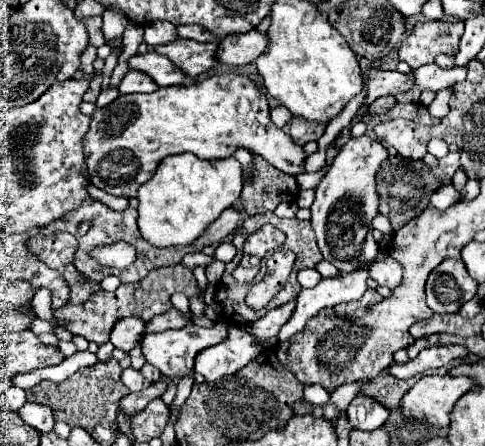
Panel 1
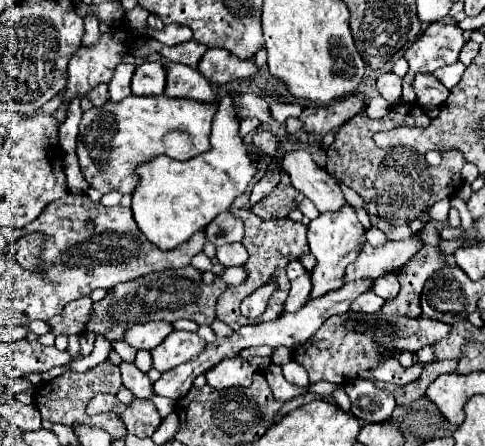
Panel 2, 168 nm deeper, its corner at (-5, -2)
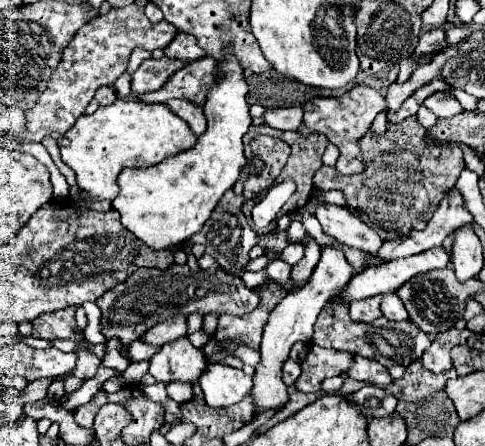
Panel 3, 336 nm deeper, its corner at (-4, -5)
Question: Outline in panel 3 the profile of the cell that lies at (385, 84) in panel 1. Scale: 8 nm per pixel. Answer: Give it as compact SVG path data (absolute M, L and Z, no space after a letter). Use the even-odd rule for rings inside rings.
M445 91L429 95L429 97L423 101L423 105L425 105L431 113L435 113L437 117L453 117L453 115L457 115L457 113L463 111L463 107L461 107L459 101L453 97L453 93L445 93Z

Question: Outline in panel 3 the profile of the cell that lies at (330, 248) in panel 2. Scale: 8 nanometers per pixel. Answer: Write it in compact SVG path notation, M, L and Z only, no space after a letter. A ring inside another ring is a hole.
M327 245L321 247L321 259L309 279L307 285L301 287L301 291L287 295L273 311L269 317L269 323L265 325L263 331L263 341L261 341L261 363L255 369L255 385L253 385L253 395L255 395L255 415L259 415L265 409L281 409L285 405L285 401L289 399L287 395L287 385L281 379L281 365L283 361L287 361L289 357L289 349L295 341L309 341L313 335L313 325L317 315L321 313L321 309L327 305L327 301L331 297L335 297L345 283L349 283L349 279L353 277L353 269L349 267L345 253L341 249L343 245Z

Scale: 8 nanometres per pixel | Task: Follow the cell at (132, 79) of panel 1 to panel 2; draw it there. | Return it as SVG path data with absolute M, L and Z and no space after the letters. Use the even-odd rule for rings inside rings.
M162 60L144 62L136 68L132 76L132 94L136 96L156 96L164 92L166 86L166 68L162 68Z

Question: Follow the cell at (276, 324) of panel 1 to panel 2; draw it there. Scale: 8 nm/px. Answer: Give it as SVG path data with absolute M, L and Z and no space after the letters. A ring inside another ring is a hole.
M302 274L296 280L292 280L292 288L286 298L286 312L296 312L298 308L302 308L308 302L310 290L312 290L312 284L308 274Z

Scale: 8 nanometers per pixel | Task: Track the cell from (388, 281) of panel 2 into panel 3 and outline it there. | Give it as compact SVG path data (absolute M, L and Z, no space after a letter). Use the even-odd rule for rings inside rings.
M395 293L383 295L381 311L383 311L383 315L385 315L387 319L391 319L391 321L405 321L405 319L409 319L403 301L401 301L399 295L395 295Z

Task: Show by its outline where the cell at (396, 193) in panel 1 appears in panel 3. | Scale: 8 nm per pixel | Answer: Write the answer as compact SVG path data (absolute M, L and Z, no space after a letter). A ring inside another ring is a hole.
M407 117L401 123L389 123L387 131L383 135L375 135L371 129L365 137L359 139L359 149L363 153L363 171L355 175L341 175L333 165L323 165L315 173L315 187L329 191L329 189L339 189L343 191L349 211L353 211L357 217L361 217L367 225L371 225L385 241L399 239L407 235L419 219L431 219L439 203L443 201L445 195L455 187L461 171L465 169L463 161L463 151L461 147L431 147L425 143L425 127L417 121L417 117Z

